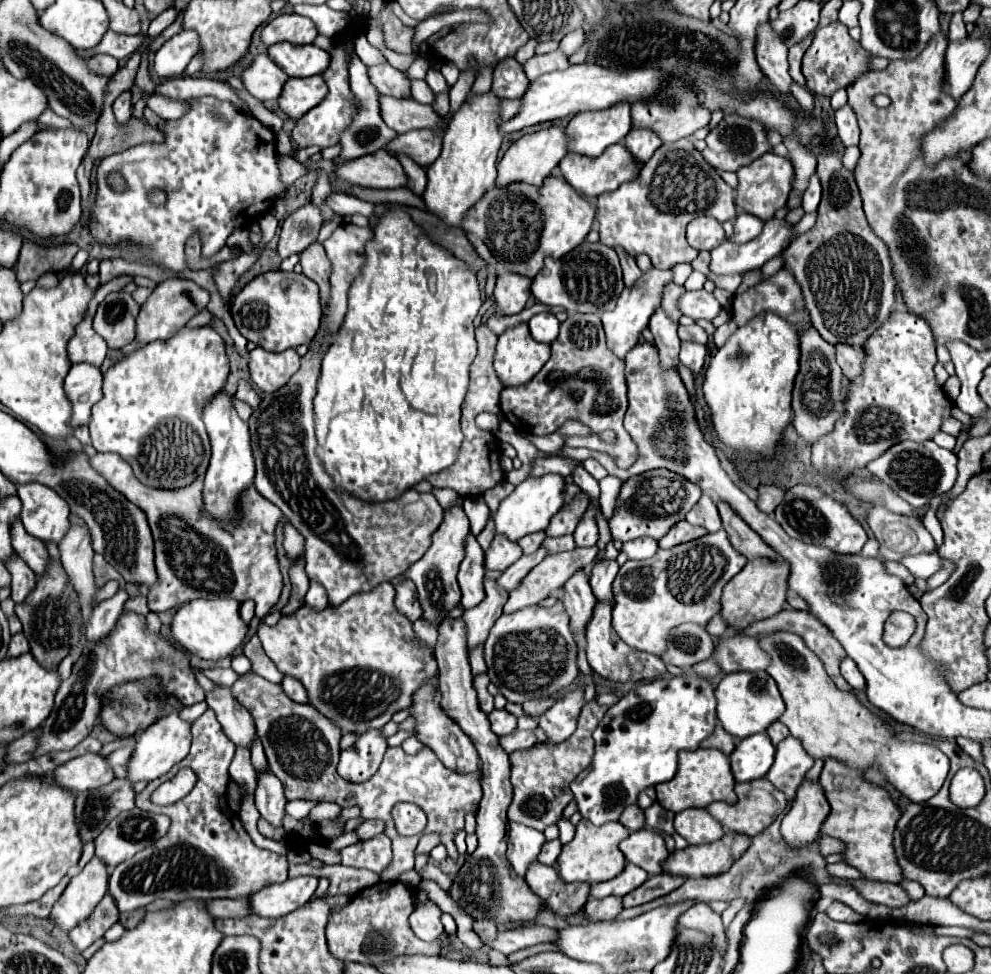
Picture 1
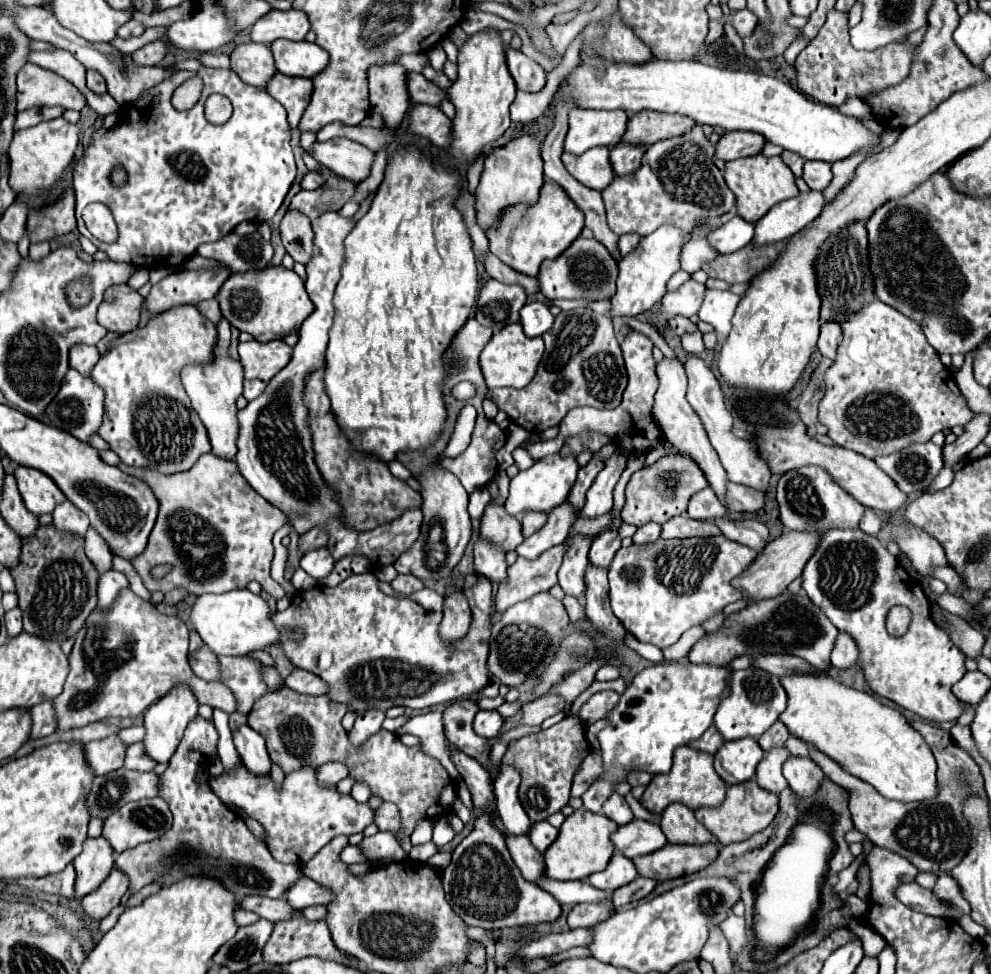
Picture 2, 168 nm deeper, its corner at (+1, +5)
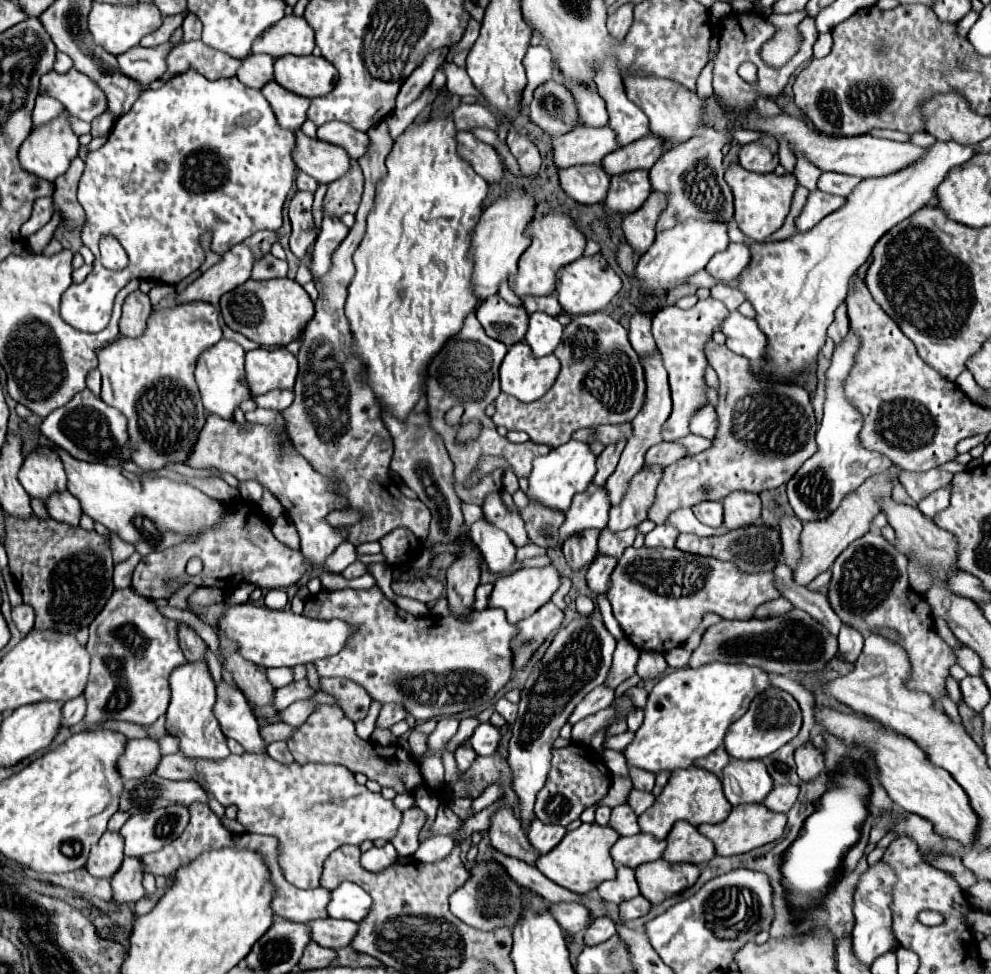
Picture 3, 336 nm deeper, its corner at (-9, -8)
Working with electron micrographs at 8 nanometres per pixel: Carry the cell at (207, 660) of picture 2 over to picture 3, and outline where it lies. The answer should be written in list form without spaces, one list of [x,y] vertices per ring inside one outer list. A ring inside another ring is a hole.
[[[178,622],[178,642],[180,642],[180,648],[186,656],[186,660],[190,662],[196,662],[196,660],[206,660],[204,658],[204,640],[184,622]]]

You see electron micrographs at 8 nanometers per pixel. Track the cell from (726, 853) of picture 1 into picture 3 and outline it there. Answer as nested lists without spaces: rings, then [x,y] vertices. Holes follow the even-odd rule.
[[[666,860],[646,862],[636,868],[640,894],[652,904],[662,904],[666,898],[684,892],[696,882],[698,874],[700,868],[694,864],[670,864]]]

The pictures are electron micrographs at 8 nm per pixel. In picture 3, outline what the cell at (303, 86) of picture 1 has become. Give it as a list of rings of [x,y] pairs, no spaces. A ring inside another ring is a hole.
[[[270,80],[262,88],[262,94],[272,108],[278,126],[282,126],[284,130],[298,130],[302,126],[302,122],[306,120],[306,110],[310,106],[308,98],[298,98],[288,90],[282,90],[282,86],[278,86],[274,80]]]

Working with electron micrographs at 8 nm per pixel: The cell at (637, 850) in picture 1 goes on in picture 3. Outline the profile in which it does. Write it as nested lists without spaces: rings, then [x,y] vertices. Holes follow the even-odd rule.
[[[636,834],[636,836],[622,836],[618,842],[612,846],[610,854],[616,862],[628,868],[638,868],[644,862],[658,860],[664,852],[666,844],[664,840],[656,840],[650,834]]]

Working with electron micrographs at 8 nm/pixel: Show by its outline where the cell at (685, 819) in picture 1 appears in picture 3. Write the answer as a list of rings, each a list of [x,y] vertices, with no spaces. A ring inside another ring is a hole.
[[[676,822],[666,838],[666,850],[662,858],[666,862],[686,862],[686,864],[706,864],[716,856],[712,842],[698,834],[698,830],[688,822]]]

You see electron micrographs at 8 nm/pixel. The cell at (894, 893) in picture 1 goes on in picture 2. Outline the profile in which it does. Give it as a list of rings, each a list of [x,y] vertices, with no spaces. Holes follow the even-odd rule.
[[[902,883],[896,889],[896,899],[900,903],[904,903],[906,907],[910,907],[912,911],[920,911],[926,915],[934,915],[934,917],[960,917],[958,913],[954,913],[946,903],[938,901],[932,891],[928,889],[920,889],[920,885],[916,883]]]

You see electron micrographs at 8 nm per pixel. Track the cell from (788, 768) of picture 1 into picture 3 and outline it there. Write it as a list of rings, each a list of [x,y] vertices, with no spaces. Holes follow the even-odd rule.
[[[794,784],[774,786],[772,792],[766,796],[764,806],[770,812],[782,812],[782,814],[786,814],[792,808],[792,804],[796,802],[796,798],[798,798],[798,786],[794,786]]]

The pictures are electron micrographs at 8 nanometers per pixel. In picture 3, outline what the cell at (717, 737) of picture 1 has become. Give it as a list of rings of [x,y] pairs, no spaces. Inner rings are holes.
[[[720,746],[718,750],[714,750],[714,754],[710,754],[710,756],[702,758],[702,760],[694,762],[694,766],[704,768],[704,770],[708,770],[708,772],[712,772],[712,774],[716,774],[716,776],[720,778],[720,776],[722,776],[722,770],[724,770],[724,766],[726,766],[728,762],[730,762],[730,756],[726,754],[724,746]]]

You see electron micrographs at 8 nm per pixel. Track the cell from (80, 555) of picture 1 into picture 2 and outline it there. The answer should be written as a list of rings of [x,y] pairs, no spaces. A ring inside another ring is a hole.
[[[64,501],[64,505],[58,505],[58,509],[52,513],[54,517],[54,527],[60,533],[70,533],[74,537],[86,537],[88,531],[88,517],[80,513],[70,501]]]

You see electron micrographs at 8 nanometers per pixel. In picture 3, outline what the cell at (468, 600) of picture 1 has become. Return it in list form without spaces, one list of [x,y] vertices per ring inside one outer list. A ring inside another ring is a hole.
[[[378,586],[370,588],[370,590],[352,590],[352,588],[346,588],[346,590],[320,590],[318,594],[310,596],[306,600],[306,606],[304,606],[304,614],[310,616],[310,618],[338,618],[338,620],[344,620],[344,622],[350,622],[352,626],[356,626],[356,634],[348,640],[348,644],[344,646],[344,650],[340,650],[336,656],[330,656],[330,658],[322,658],[316,662],[316,668],[318,668],[318,674],[324,678],[324,676],[340,676],[340,678],[348,678],[348,680],[354,680],[358,684],[362,684],[374,700],[382,702],[382,704],[388,704],[388,702],[394,702],[394,704],[400,704],[404,706],[416,720],[430,720],[434,716],[452,716],[452,714],[458,714],[458,712],[464,712],[464,710],[472,710],[472,708],[480,708],[484,706],[486,702],[490,702],[496,692],[500,692],[510,676],[512,676],[512,648],[510,648],[510,642],[512,638],[518,634],[518,628],[512,626],[508,620],[506,620],[506,614],[502,608],[486,608],[482,612],[476,612],[474,616],[470,616],[468,620],[470,622],[464,622],[462,618],[440,618],[440,616],[426,616],[426,618],[414,618],[412,614],[406,614],[404,610],[398,610],[396,604],[392,604]]]

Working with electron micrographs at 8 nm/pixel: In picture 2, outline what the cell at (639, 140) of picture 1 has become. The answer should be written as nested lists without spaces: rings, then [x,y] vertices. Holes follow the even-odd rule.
[[[620,143],[610,149],[612,155],[612,167],[616,175],[632,173],[632,169],[640,167],[640,159],[648,145],[632,145],[632,143]]]

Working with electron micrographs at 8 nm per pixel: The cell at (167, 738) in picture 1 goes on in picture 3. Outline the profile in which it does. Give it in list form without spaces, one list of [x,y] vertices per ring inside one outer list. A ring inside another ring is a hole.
[[[184,662],[182,666],[174,668],[170,674],[170,688],[172,688],[172,700],[166,714],[166,730],[172,736],[180,738],[180,750],[190,758],[208,758],[208,760],[220,760],[230,754],[226,746],[226,736],[222,734],[218,720],[214,718],[214,698],[216,698],[216,686],[208,672],[206,662]]]

